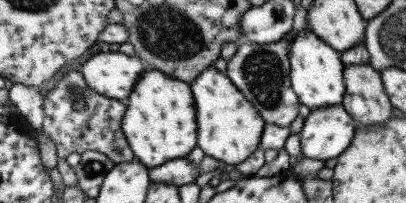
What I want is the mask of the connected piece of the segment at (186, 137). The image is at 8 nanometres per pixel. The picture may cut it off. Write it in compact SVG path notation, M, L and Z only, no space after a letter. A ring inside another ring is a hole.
M143 70L125 102L121 119L124 134L133 156L147 168L171 159L183 158L196 146L196 111L189 84L160 70Z

